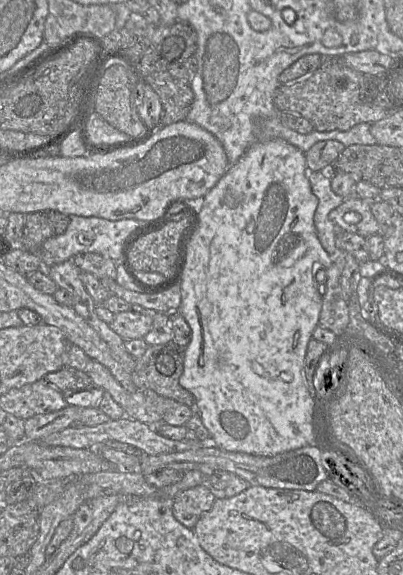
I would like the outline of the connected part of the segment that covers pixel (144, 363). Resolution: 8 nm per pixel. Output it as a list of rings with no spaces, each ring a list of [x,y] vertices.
[[[173,340],[159,345],[149,345],[145,353],[136,359],[135,373],[141,381],[141,389],[151,390],[154,393],[181,402],[195,408],[195,397],[191,392],[180,385],[179,378],[184,371],[186,347],[178,345]]]

